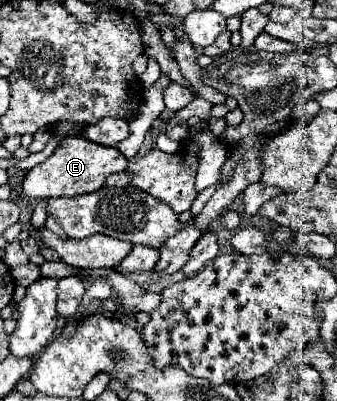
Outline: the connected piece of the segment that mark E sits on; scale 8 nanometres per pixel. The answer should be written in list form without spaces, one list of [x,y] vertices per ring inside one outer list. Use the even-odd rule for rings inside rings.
[[[67,136],[59,142],[55,152],[39,166],[31,168],[23,182],[21,190],[29,198],[59,198],[59,196],[79,196],[99,190],[105,184],[105,178],[113,172],[125,172],[127,160],[117,148],[95,144],[85,138]]]

